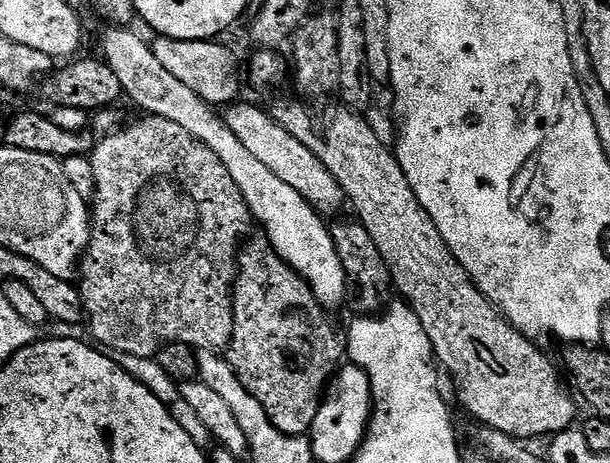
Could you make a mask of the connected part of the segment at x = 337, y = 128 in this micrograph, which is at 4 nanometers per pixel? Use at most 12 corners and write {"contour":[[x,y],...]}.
{"contour":[[345,104],[272,115],[376,240],[477,421],[571,429],[550,358],[493,306]]}

